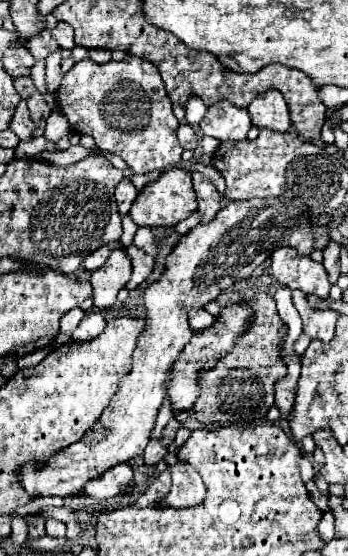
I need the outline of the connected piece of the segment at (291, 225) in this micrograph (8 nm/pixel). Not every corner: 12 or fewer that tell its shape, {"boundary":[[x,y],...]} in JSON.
{"boundary":[[230,201],[182,235],[144,289],[132,371],[84,439],[24,463],[28,495],[80,495],[140,455],[204,307],[282,245],[310,209]]}

